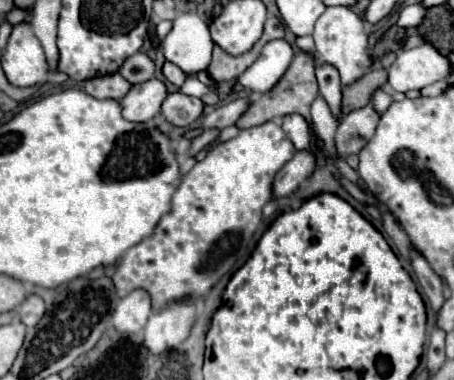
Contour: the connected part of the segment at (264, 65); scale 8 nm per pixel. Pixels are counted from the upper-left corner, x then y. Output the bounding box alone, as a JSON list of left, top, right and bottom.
[238,40,294,94]

